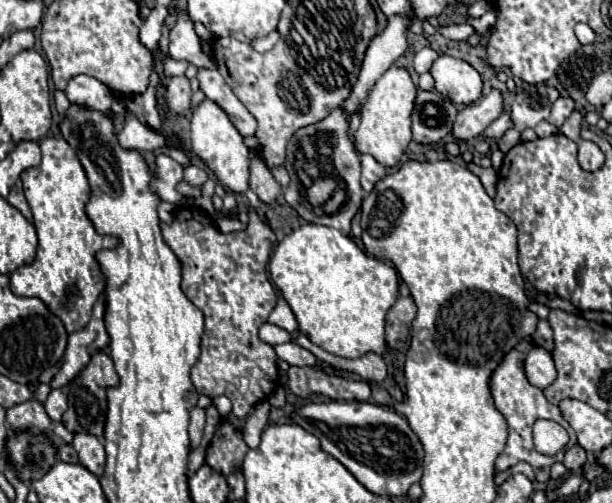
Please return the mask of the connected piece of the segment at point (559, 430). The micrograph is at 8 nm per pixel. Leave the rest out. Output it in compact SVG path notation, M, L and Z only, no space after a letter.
M537 419L537 423L533 425L533 443L535 449L543 455L555 455L567 445L567 441L567 431L559 423L553 423L549 419Z

